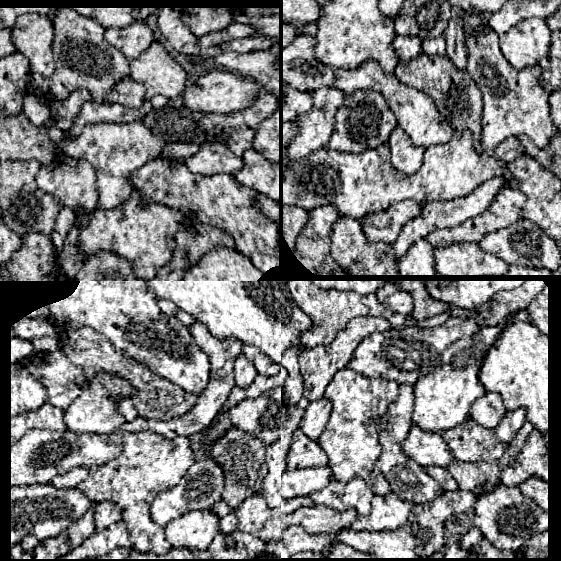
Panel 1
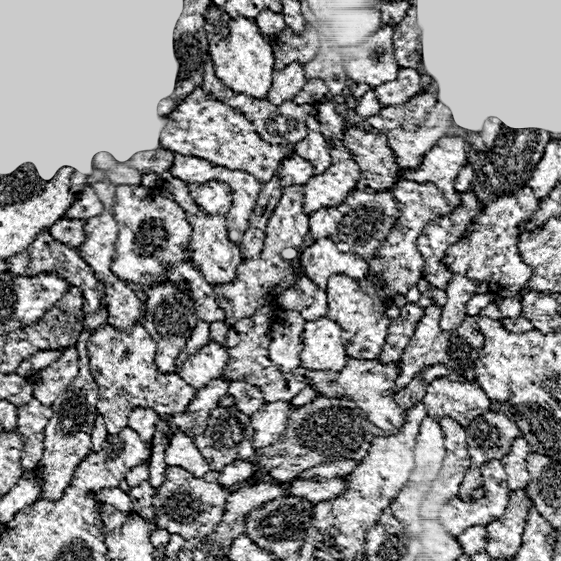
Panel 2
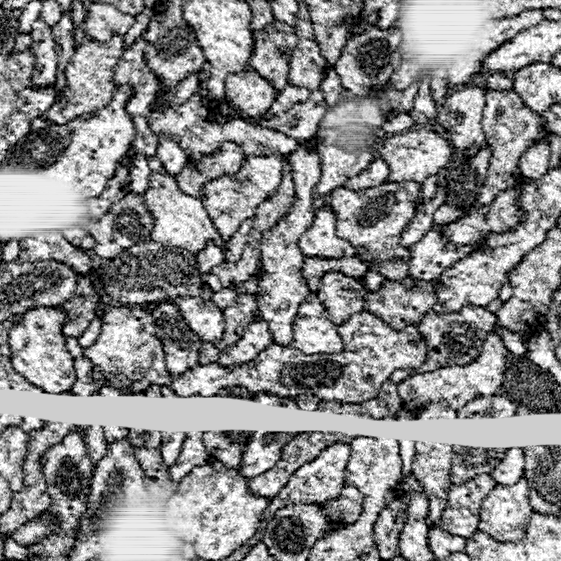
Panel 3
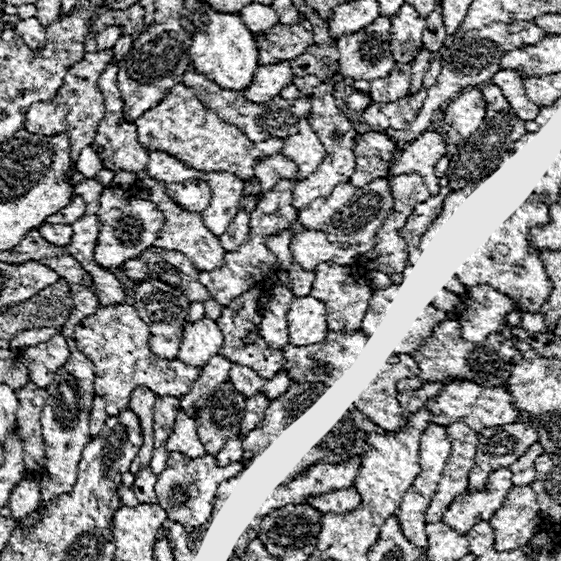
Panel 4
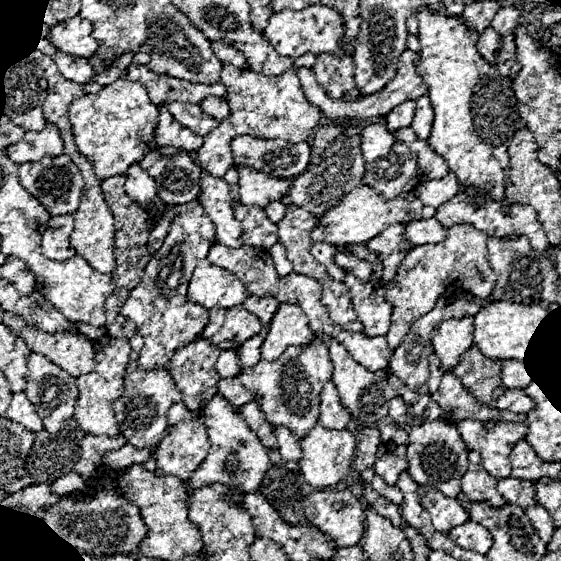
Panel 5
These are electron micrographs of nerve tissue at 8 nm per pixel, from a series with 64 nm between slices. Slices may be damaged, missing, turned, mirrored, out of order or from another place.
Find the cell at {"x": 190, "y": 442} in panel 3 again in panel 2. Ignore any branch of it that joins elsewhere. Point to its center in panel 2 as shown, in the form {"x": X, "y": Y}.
{"x": 182, "y": 453}

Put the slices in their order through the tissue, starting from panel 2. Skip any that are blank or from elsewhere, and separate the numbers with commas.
2, 4, 1, 5, 3

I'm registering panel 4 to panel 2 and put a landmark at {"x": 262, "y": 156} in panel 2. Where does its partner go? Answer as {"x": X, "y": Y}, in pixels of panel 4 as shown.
{"x": 245, "y": 152}

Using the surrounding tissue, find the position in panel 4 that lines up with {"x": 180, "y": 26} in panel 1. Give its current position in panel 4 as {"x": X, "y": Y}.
{"x": 386, "y": 112}

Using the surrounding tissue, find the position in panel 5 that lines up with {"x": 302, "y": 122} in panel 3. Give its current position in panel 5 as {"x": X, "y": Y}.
{"x": 407, "y": 365}

